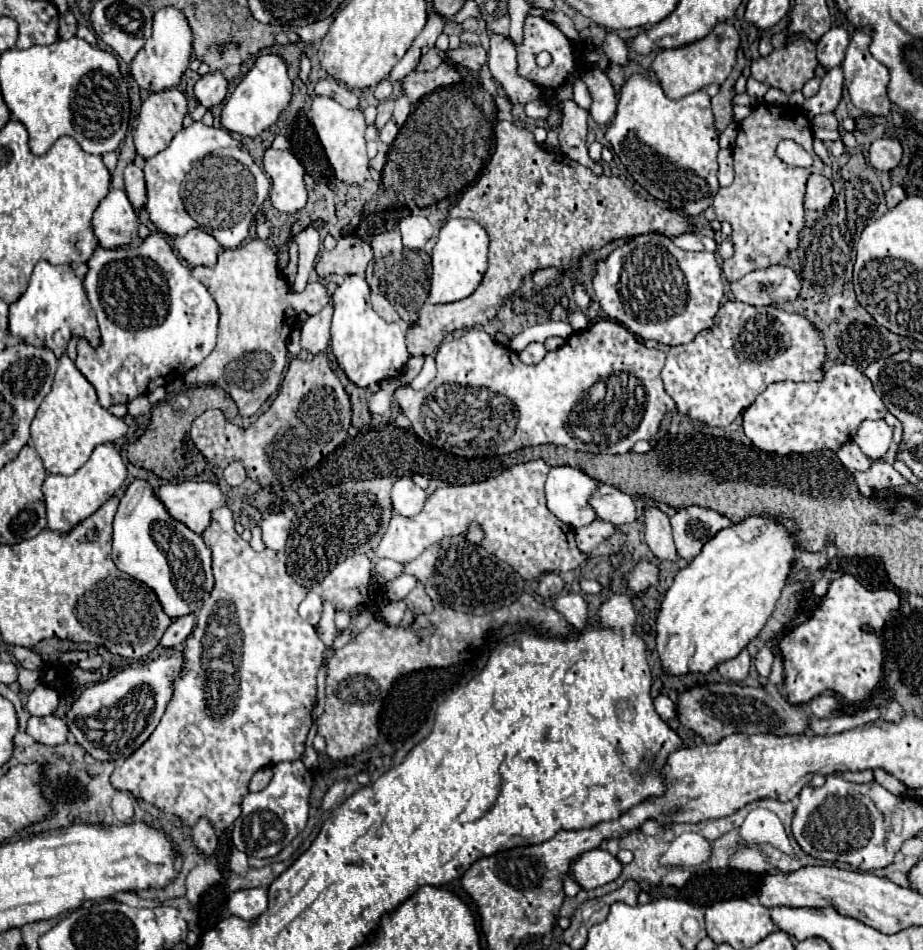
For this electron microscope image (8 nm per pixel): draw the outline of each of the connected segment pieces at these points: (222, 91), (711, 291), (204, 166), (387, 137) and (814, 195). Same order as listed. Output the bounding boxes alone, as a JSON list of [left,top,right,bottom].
[[194,72,228,108],[594,234,724,346],[144,122,270,248],[380,120,398,146],[804,174,834,210]]

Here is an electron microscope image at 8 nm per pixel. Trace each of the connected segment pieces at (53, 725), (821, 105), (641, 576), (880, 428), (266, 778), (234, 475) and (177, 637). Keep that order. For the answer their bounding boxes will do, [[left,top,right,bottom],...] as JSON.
[[26,716,70,746],[802,66,844,120],[626,560,660,596],[854,420,892,458],[250,768,272,792],[224,462,246,486],[160,614,196,648]]

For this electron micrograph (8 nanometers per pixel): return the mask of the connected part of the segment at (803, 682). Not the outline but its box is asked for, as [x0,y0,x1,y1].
[780,574,900,704]

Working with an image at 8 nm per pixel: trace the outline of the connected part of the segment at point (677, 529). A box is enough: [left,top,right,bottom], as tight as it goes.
[672,506,732,562]

